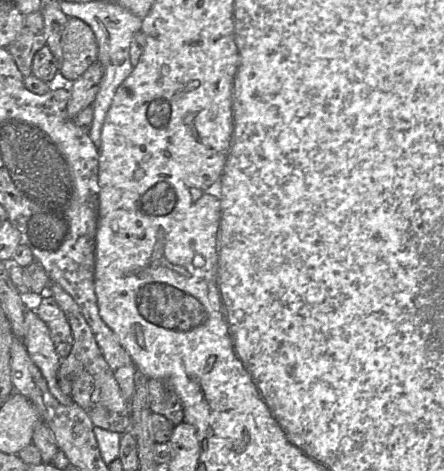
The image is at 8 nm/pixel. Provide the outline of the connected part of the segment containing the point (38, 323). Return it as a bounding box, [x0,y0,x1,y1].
[22,309,75,405]

